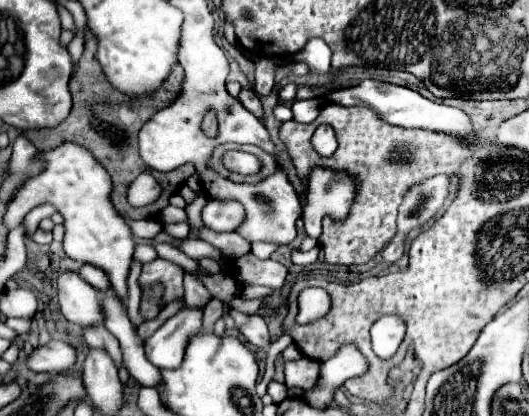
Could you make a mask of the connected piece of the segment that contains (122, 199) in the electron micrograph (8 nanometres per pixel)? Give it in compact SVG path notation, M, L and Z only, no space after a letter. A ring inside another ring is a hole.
M90 38L90 40L86 42L86 46L84 46L84 54L82 54L82 58L80 58L78 70L76 70L76 72L72 74L72 78L70 78L70 94L72 94L72 98L74 98L74 108L72 108L70 116L68 116L60 126L56 126L56 128L26 130L26 132L22 132L22 136L26 136L28 140L32 140L32 144L34 144L38 150L58 148L58 146L64 144L64 142L76 142L76 144L88 148L88 150L94 154L94 158L108 170L108 174L110 174L110 178L112 178L112 192L110 192L110 194L112 194L112 202L114 202L116 210L128 214L128 216L134 218L134 220L152 218L152 216L156 216L164 206L168 206L168 198L170 198L170 196L178 190L178 186L180 186L188 176L192 176L194 170L196 170L194 164L184 164L182 168L172 170L172 172L166 172L166 174L164 174L164 172L156 172L156 170L148 170L148 166L142 162L142 158L140 158L140 154L138 154L138 132L140 132L140 128L144 126L146 120L150 120L150 116L152 116L154 112L158 112L158 110L170 106L170 104L176 100L176 96L180 96L182 84L184 84L184 70L182 70L180 64L176 64L176 68L172 70L172 76L168 76L168 80L162 84L162 88L160 88L156 94L152 94L152 96L148 96L148 98L144 98L144 100L130 102L130 100L126 100L124 96L120 96L120 92L116 92L116 90L108 84L108 80L106 80L106 76L104 76L100 64L98 64L98 60L96 60L96 40ZM122 112L130 112L130 118L134 116L134 122L128 122L128 120L122 116ZM142 172L152 172L152 176L158 180L158 184L160 184L160 188L162 188L162 194L160 194L160 198L156 200L156 208L134 208L134 206L130 206L128 200L126 200L126 190L128 190L128 186L130 186L132 180L134 180L138 174L142 174Z

